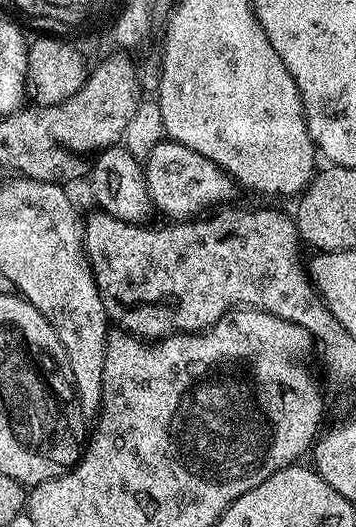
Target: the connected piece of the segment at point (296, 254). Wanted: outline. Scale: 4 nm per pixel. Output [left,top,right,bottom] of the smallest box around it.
[84,209,331,339]

